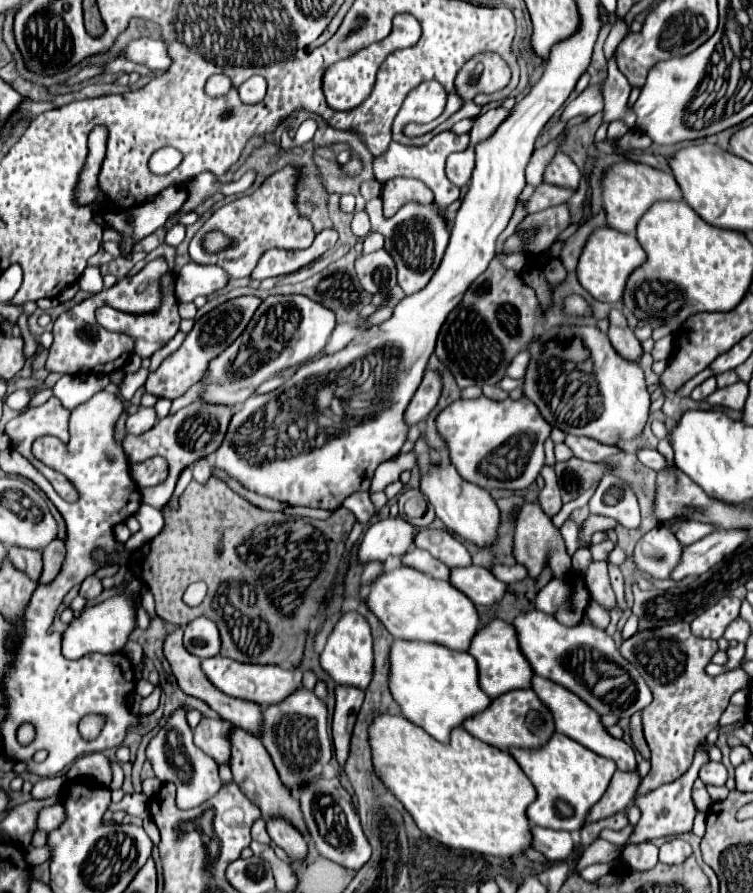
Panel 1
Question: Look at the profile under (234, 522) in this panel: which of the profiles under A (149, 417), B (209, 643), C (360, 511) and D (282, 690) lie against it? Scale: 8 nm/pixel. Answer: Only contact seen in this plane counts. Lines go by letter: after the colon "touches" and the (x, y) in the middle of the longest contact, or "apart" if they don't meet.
A: apart
B: touches (216, 627)
C: touches (349, 510)
D: touches (254, 663)

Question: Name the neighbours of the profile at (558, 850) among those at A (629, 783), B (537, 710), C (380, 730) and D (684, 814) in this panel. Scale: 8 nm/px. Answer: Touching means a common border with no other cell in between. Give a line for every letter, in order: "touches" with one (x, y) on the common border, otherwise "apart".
A: apart
B: apart
C: touches (532, 835)
D: apart

